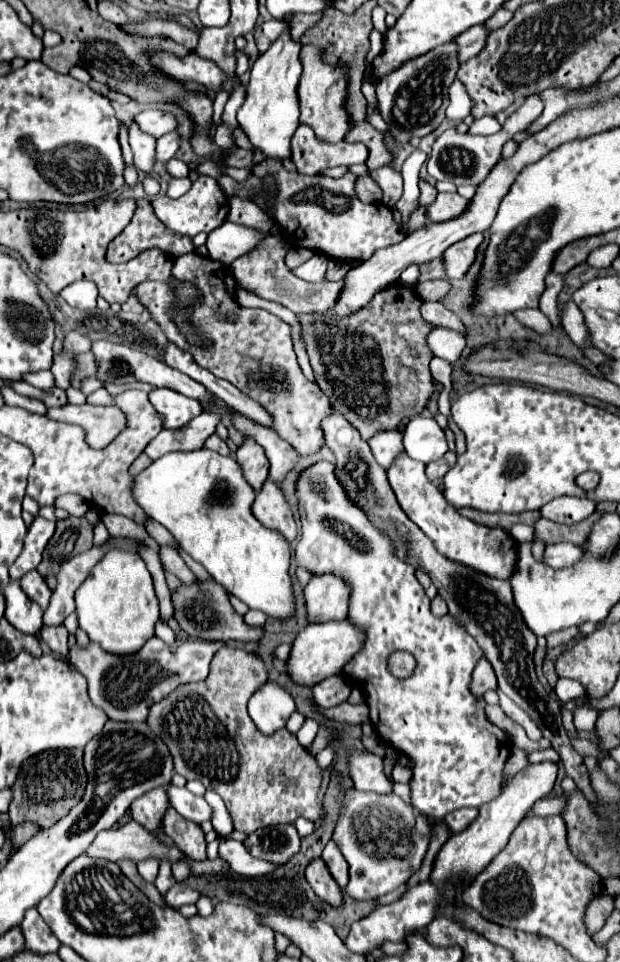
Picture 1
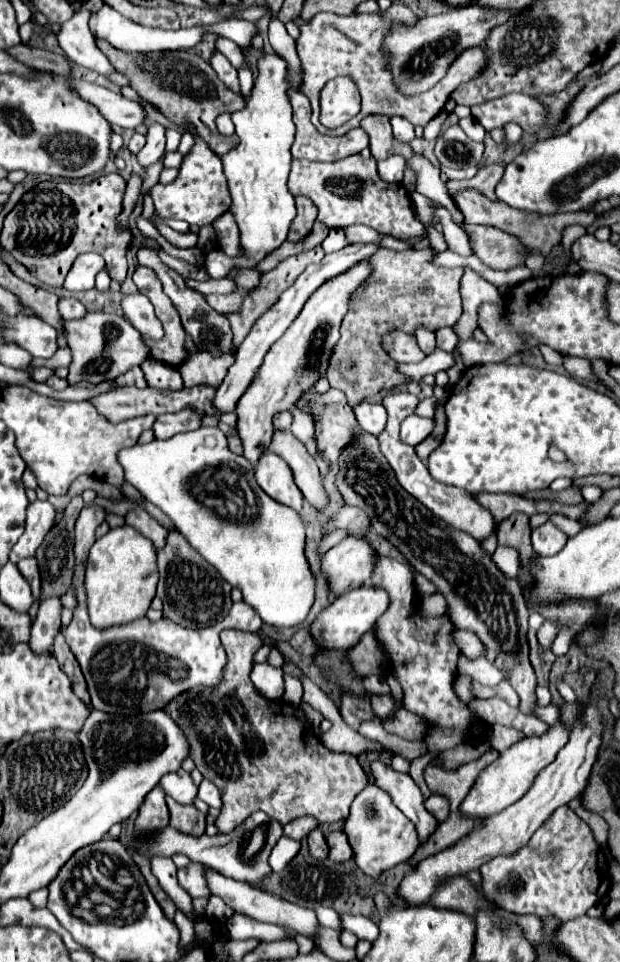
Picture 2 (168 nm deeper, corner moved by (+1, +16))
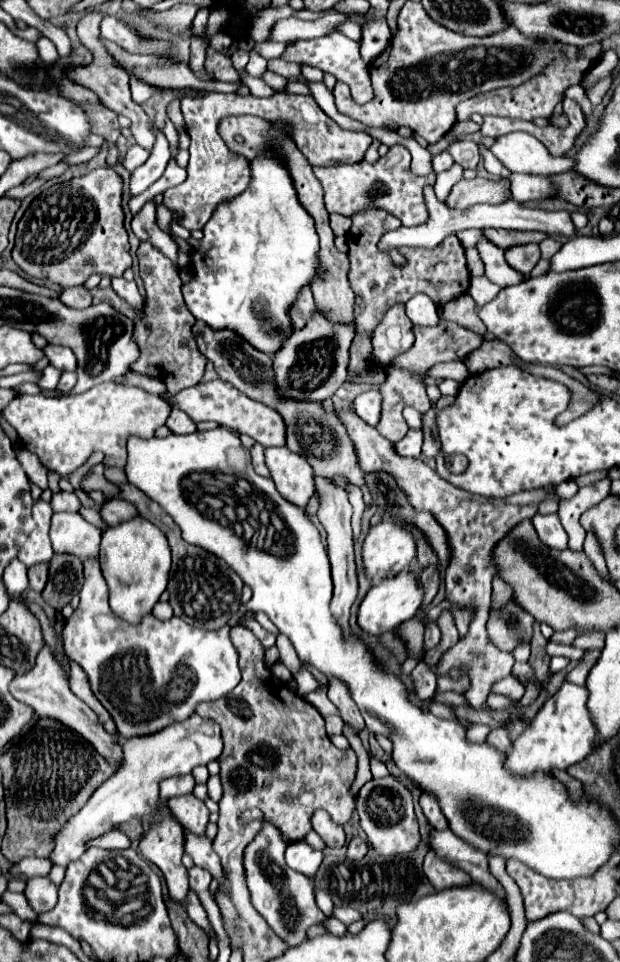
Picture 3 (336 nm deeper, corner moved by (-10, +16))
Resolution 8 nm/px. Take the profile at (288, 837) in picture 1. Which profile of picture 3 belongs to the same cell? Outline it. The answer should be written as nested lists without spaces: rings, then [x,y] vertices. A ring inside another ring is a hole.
[[[262,820],[262,830],[244,850],[244,874],[254,908],[264,916],[264,920],[282,940],[286,940],[290,946],[298,946],[306,940],[306,930],[322,922],[326,916],[318,910],[314,902],[314,888],[310,878],[286,866],[286,846],[288,842],[284,840],[280,828],[276,828],[268,820]]]

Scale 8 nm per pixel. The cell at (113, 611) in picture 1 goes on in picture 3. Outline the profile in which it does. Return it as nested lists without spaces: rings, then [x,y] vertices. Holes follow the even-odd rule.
[[[142,516],[108,528],[102,534],[100,566],[110,588],[112,612],[128,624],[140,624],[144,614],[150,614],[160,594],[166,590],[170,572],[170,548],[158,526]]]

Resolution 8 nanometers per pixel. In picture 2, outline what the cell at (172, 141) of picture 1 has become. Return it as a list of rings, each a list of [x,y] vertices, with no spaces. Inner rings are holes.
[[[153,130],[153,132],[149,132],[149,136],[147,136],[147,144],[143,146],[143,150],[137,154],[137,162],[143,166],[143,168],[147,168],[147,166],[151,166],[153,162],[157,162],[159,158],[161,158],[161,154],[165,152],[165,134],[163,134],[163,130]]]

